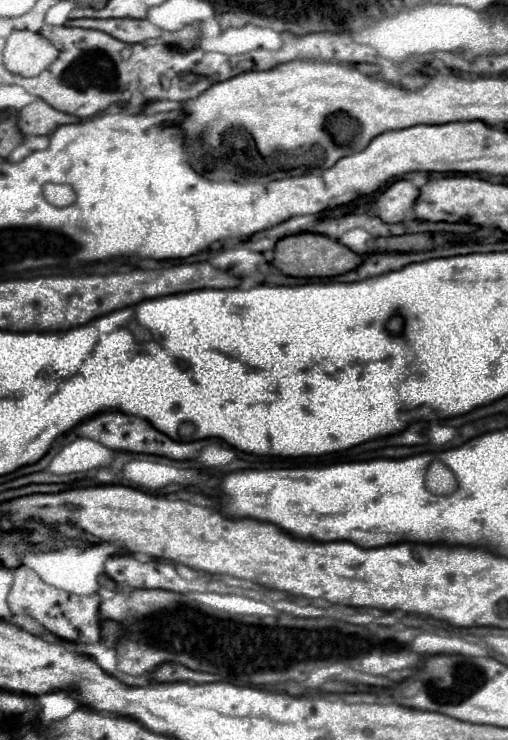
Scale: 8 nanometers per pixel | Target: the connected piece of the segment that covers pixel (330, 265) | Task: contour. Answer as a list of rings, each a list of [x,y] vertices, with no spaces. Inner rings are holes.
[[[302,232],[296,236],[286,236],[276,244],[276,254],[274,254],[274,266],[282,270],[286,276],[296,276],[296,278],[330,278],[338,276],[344,272],[354,270],[356,266],[362,264],[362,256],[346,248],[334,238],[322,236],[322,234],[310,234]]]

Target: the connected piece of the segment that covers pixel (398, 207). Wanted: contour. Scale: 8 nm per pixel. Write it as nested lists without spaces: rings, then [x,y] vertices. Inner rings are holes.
[[[406,180],[392,182],[376,200],[374,214],[382,222],[402,222],[412,212],[412,200],[416,200],[418,188]]]

